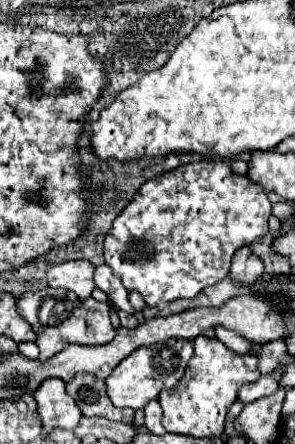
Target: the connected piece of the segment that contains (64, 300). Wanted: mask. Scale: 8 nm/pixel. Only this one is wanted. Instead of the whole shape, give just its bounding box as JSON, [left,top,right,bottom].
[17,291,115,361]

